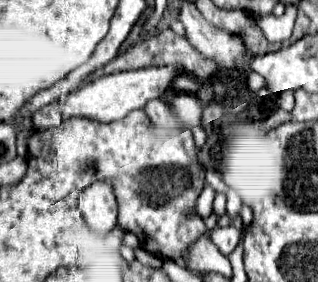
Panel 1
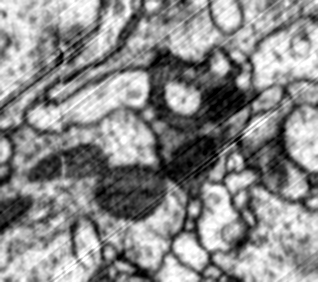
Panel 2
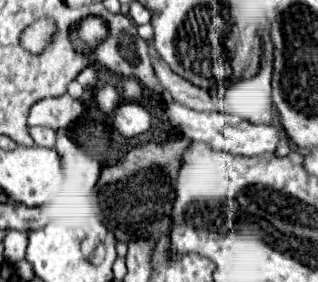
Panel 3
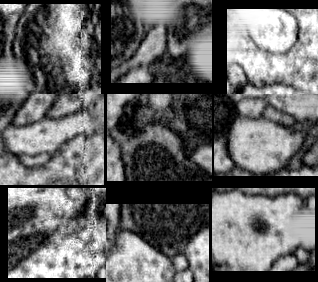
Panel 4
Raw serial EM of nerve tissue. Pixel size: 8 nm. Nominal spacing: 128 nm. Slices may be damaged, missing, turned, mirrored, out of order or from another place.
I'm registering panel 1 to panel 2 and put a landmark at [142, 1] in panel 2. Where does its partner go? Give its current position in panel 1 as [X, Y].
[152, 12]

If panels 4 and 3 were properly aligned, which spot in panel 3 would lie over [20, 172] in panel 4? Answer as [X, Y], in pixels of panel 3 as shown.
[291, 172]

